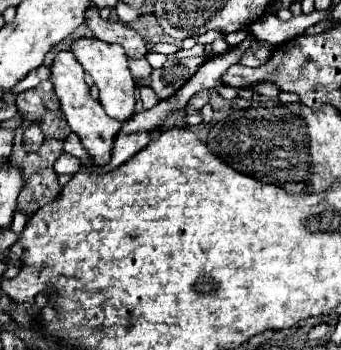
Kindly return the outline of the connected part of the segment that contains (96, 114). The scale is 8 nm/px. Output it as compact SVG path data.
M61 51L57 53L55 61L53 61L53 67L51 67L51 83L55 85L55 93L61 101L61 111L65 113L67 117L67 123L71 127L73 133L79 135L83 147L87 149L91 161L99 167L107 165L111 161L111 149L113 149L113 141L115 141L115 135L121 131L121 123L111 119L105 109L101 107L101 103L97 99L91 97L89 93L89 85L85 83L83 79L85 71L83 67L79 65L79 61L73 57L71 51Z

